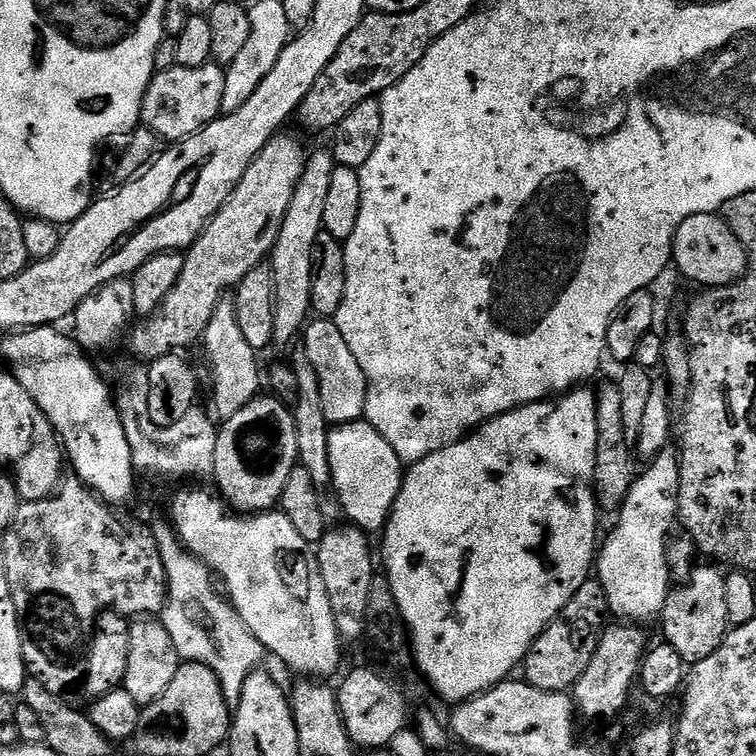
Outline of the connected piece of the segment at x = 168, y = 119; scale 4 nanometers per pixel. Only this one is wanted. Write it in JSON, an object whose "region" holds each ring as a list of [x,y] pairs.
{"region":[[[215,62],[193,68],[172,67],[157,71],[144,95],[140,118],[143,127],[157,132],[166,142],[179,142],[200,132],[222,113],[222,93],[226,91],[225,69]]]}

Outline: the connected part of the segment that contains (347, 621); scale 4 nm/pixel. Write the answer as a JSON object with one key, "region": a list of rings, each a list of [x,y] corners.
{"region":[[[332,526],[325,531],[324,536],[320,540],[318,547],[315,549],[316,561],[320,564],[320,573],[322,574],[322,582],[326,582],[326,598],[330,598],[330,610],[334,610],[334,622],[336,623],[336,629],[340,635],[341,641],[348,642],[348,640],[364,640],[366,633],[364,631],[364,615],[366,614],[366,601],[370,598],[370,582],[374,575],[374,569],[372,569],[372,548],[368,545],[370,540],[369,533],[363,532],[360,528],[355,526],[347,526],[348,528],[336,528],[340,526]]]}

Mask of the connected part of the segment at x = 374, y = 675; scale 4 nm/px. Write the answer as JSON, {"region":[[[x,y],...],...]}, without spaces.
{"region":[[[356,668],[353,670],[352,673],[349,674],[348,677],[345,678],[341,684],[338,684],[338,691],[336,693],[336,701],[340,703],[340,713],[342,714],[342,718],[344,719],[344,725],[346,726],[346,730],[348,731],[348,737],[352,740],[353,745],[357,749],[363,750],[371,750],[373,748],[388,748],[391,745],[392,739],[397,736],[402,731],[405,731],[406,725],[404,724],[407,722],[409,723],[410,720],[410,712],[408,716],[408,700],[404,697],[404,692],[402,689],[399,688],[398,685],[395,684],[394,681],[391,680],[388,676],[383,676],[380,672],[375,672],[372,668]]]}

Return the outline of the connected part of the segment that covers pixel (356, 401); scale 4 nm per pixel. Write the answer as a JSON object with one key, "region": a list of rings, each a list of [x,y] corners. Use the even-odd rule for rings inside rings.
{"region":[[[316,318],[305,327],[302,333],[303,351],[308,353],[310,362],[318,374],[318,386],[322,388],[322,411],[326,413],[329,425],[349,424],[361,419],[366,406],[368,383],[358,358],[354,358],[342,330],[338,330],[335,319]]]}

